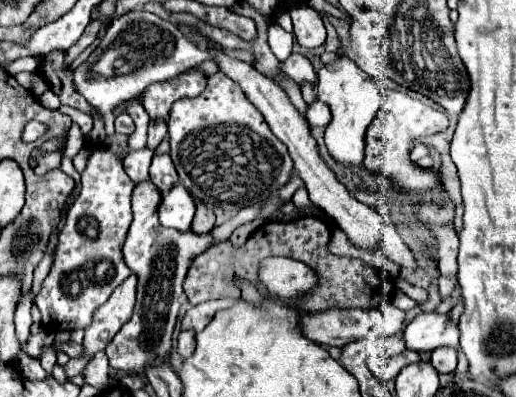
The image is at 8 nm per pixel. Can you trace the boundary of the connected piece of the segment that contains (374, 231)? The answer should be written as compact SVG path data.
M214 51L214 61L220 65L220 71L224 71L230 79L234 79L242 91L246 93L246 97L256 105L256 109L264 115L270 131L288 147L288 153L294 161L294 171L298 173L298 177L306 183L306 191L310 201L322 209L328 217L332 217L336 221L336 225L350 237L350 241L358 247L366 247L366 249L384 249L388 253L388 257L398 263L400 267L408 267L414 269L416 261L410 253L410 249L404 245L404 241L400 239L400 235L392 229L388 233L388 237L384 235L384 225L382 225L382 217L368 205L356 201L354 197L350 197L350 193L346 191L346 187L334 177L334 173L326 167L326 163L322 161L320 153L318 153L318 145L316 139L310 133L310 127L306 123L306 119L298 113L298 109L290 103L286 91L276 85L270 83L268 77L264 77L262 73L254 71L254 67L246 65L246 63L238 63L238 59L230 59L228 55L222 55L222 51Z

